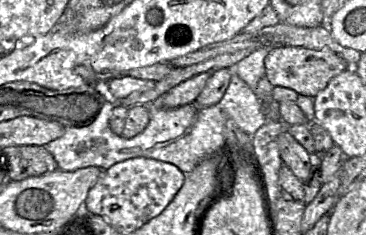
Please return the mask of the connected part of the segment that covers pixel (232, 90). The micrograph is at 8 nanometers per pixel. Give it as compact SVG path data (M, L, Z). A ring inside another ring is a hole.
M232 74L224 96L214 106L199 108L191 103L174 109L158 109L150 104L147 127L130 139L116 135L110 129L109 119L113 108L112 102L106 102L89 126L65 127L63 136L44 145L56 160L58 169L72 172L96 166L105 171L116 163L142 157L173 164L183 173L188 173L225 143L227 131L243 131L253 137L267 123L262 102L255 91L236 74Z

